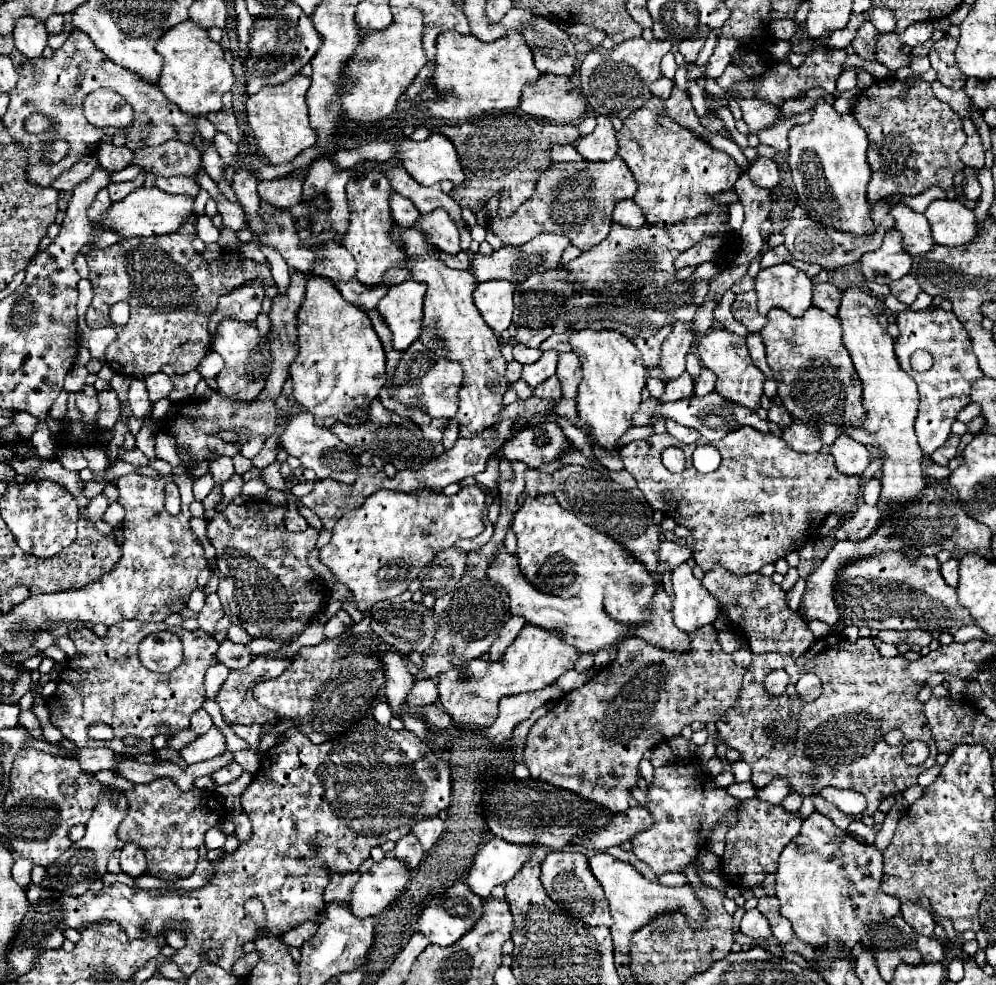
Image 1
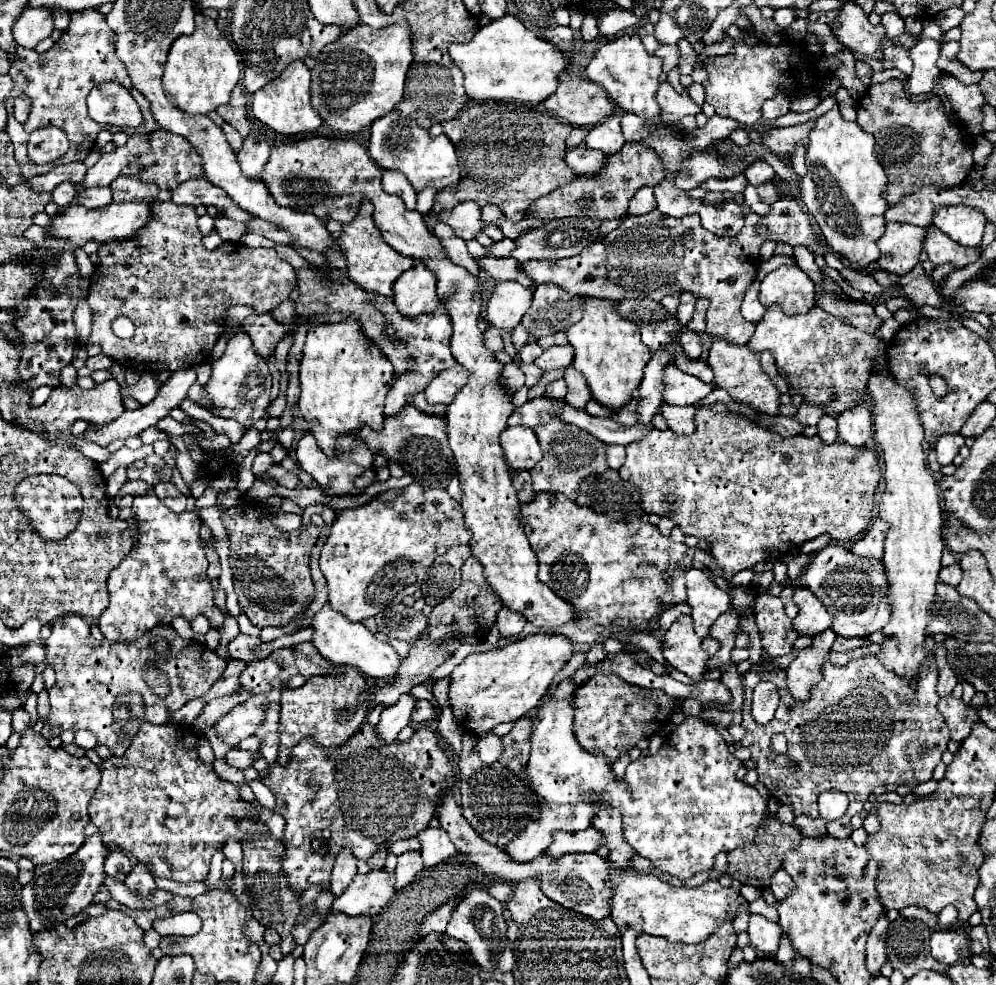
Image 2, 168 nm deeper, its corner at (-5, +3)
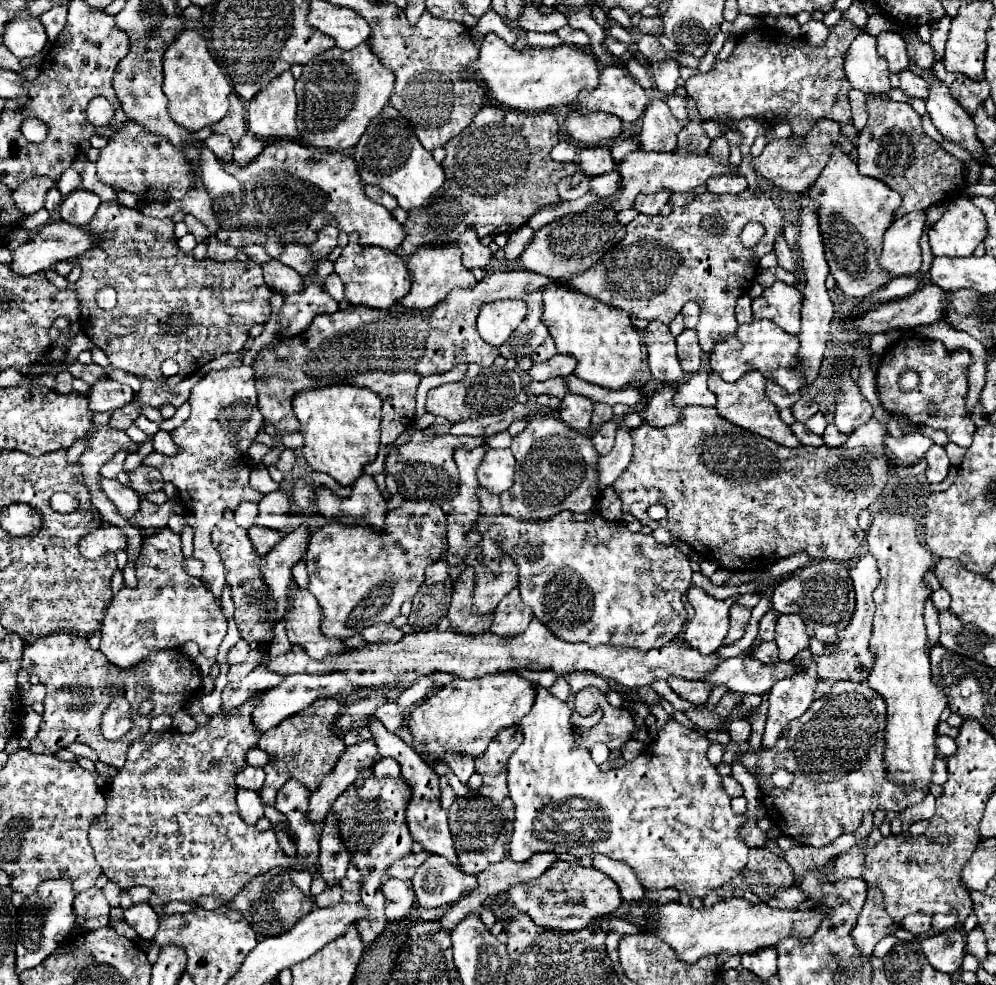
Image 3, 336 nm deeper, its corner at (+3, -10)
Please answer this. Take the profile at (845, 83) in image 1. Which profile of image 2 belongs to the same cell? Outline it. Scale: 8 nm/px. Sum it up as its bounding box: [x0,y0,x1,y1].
[856,61,872,87]

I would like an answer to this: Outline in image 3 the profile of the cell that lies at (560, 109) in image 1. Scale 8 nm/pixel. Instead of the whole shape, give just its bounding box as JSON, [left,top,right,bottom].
[564,108,622,146]

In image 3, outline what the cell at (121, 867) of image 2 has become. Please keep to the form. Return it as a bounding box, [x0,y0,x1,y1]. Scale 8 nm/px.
[102,882,122,906]

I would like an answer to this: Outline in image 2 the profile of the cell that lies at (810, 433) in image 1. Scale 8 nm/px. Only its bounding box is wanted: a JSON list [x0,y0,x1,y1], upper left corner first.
[818,415,838,443]

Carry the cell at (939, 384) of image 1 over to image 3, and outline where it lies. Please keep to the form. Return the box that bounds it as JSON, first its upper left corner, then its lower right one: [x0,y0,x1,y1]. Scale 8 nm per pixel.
[876,336,974,448]

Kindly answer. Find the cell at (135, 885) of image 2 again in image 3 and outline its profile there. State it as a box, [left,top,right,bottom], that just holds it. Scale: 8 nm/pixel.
[124,902,158,940]

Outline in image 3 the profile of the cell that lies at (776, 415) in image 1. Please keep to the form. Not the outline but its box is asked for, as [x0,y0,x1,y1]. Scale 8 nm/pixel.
[806,412,826,434]

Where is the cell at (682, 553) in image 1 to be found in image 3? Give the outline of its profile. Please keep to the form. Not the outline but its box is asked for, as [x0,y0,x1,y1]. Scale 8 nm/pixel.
[476,512,692,650]

